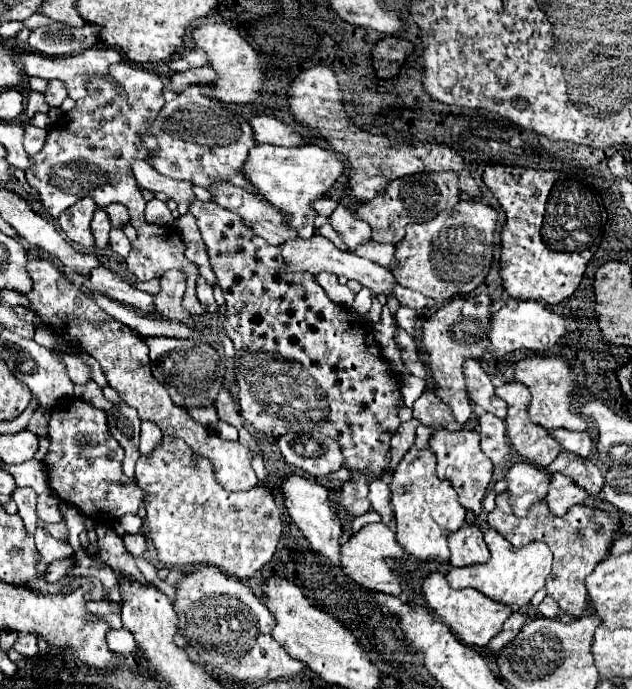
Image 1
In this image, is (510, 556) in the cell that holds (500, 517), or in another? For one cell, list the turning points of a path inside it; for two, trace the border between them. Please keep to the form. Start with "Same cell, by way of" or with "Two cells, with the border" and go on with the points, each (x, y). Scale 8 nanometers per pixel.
Two cells, with the border (490, 528), (502, 535), (514, 547), (522, 548), (533, 542), (542, 542), (549, 548)

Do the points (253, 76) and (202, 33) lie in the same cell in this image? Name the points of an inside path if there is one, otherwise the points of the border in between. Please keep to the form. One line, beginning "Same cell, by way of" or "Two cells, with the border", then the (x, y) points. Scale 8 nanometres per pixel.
Same cell, by way of (233, 71)

